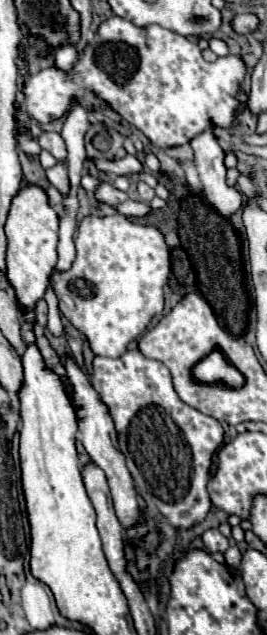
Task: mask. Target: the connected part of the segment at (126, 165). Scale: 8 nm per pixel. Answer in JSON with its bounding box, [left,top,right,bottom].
[95,155,143,175]

